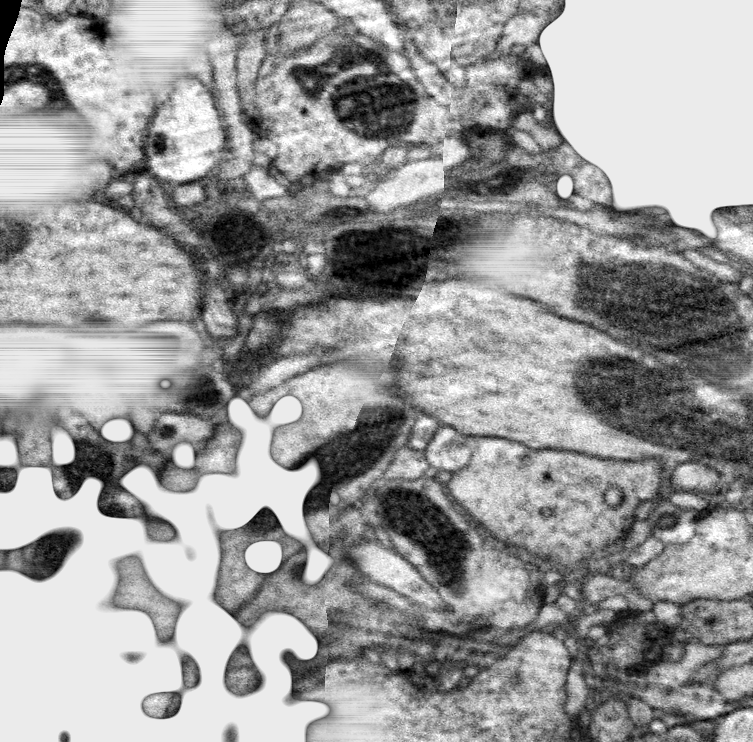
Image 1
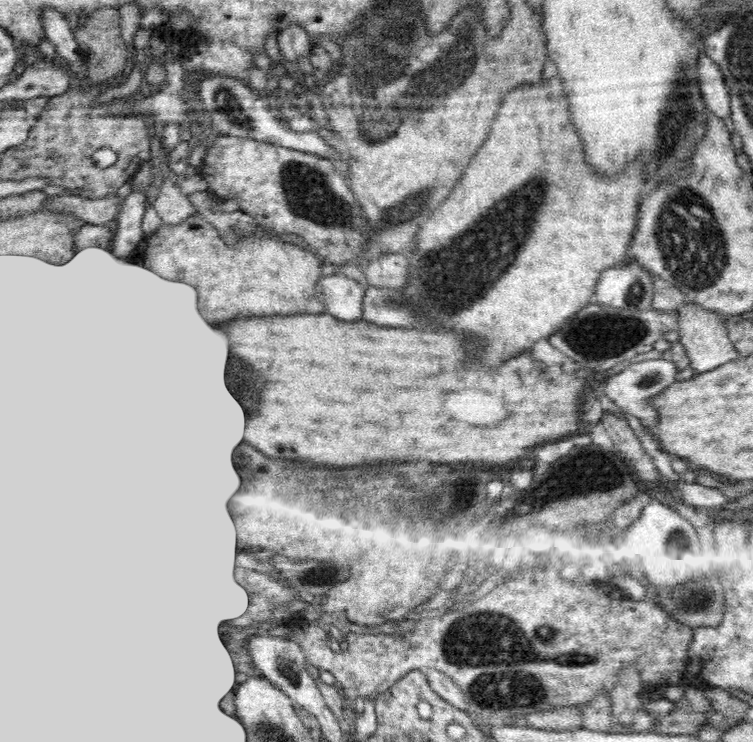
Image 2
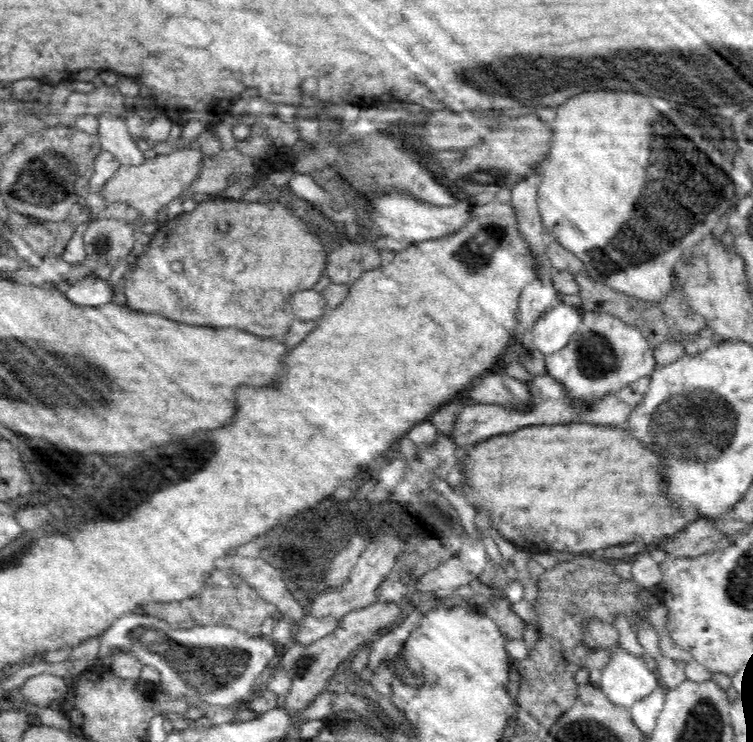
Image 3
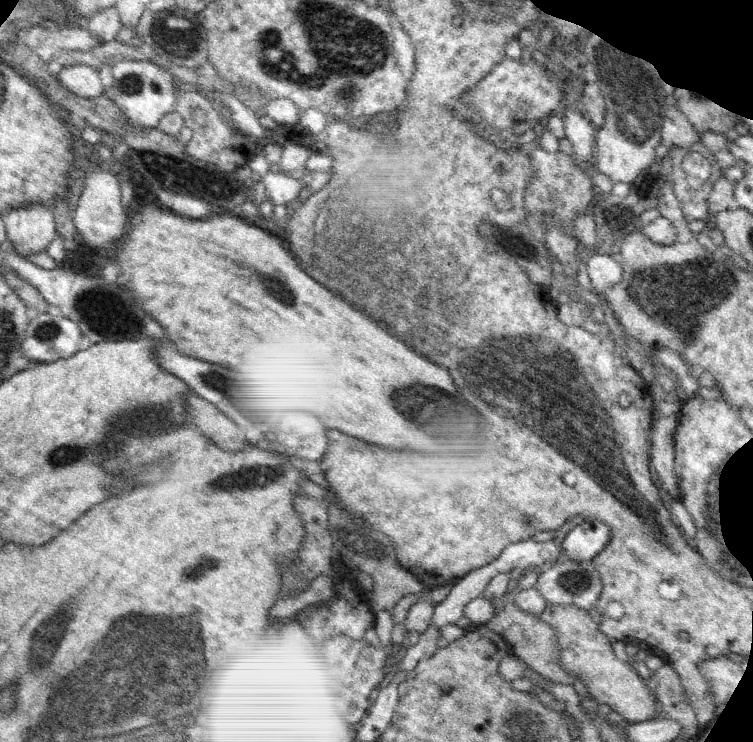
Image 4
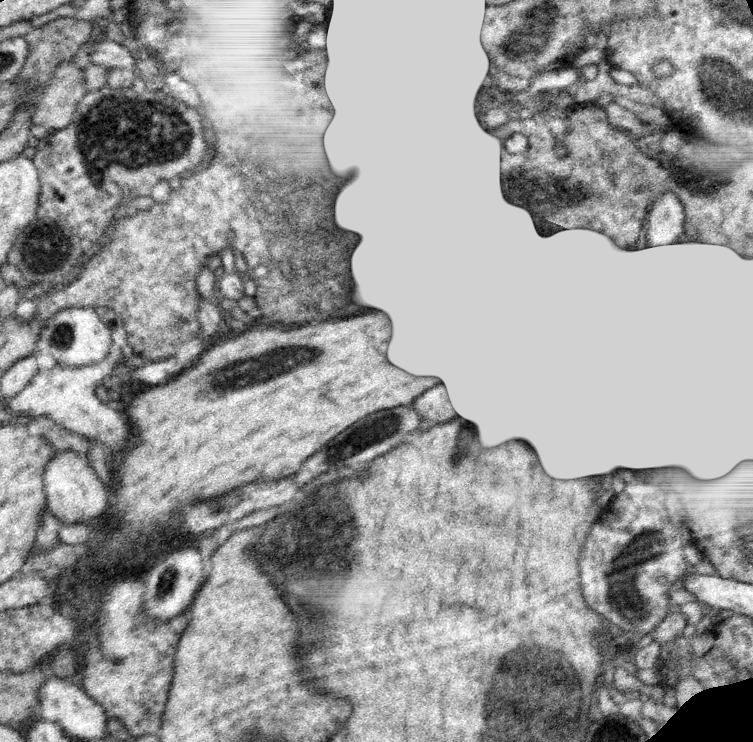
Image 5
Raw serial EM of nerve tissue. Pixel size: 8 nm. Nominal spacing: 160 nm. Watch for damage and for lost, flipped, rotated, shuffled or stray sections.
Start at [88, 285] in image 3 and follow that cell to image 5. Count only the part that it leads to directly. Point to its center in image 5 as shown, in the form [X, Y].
[665, 225]

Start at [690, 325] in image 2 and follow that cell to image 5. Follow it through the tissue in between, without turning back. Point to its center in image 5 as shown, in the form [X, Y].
[73, 493]

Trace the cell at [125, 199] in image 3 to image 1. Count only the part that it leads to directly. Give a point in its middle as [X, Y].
[727, 558]

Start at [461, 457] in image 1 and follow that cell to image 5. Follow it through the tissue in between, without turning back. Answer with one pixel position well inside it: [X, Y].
[441, 403]

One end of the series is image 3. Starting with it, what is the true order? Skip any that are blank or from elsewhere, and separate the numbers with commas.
3, 1, 2, 4, 5

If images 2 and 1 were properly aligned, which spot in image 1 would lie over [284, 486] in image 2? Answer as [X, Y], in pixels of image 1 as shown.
[535, 285]

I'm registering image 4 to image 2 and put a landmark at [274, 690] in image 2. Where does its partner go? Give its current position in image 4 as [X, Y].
[604, 146]

